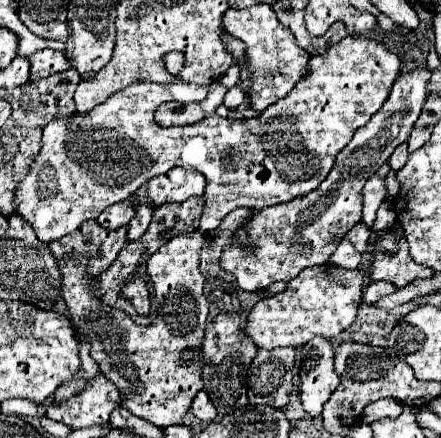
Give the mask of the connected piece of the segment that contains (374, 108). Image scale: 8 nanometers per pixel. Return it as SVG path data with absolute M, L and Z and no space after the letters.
M346 36L338 44L330 46L326 54L312 56L310 74L300 80L284 100L278 100L274 106L264 110L262 116L250 120L230 120L212 114L208 118L202 118L202 122L198 124L170 128L158 126L154 122L154 110L166 102L200 102L206 98L209 85L136 82L126 90L120 90L110 96L90 114L74 114L70 118L52 120L44 128L42 150L16 190L18 214L34 228L36 238L48 244L70 234L70 230L76 230L82 222L98 218L104 208L126 200L154 176L166 174L174 166L182 166L202 172L208 180L208 198L204 198L206 204L200 220L200 230L202 234L206 234L236 208L260 210L272 204L290 202L292 198L318 188L332 170L336 154L352 140L352 134L360 128L360 124L366 124L372 114L378 112L380 106L386 102L390 88L398 78L398 72L398 56L388 52L382 44L366 36Z

